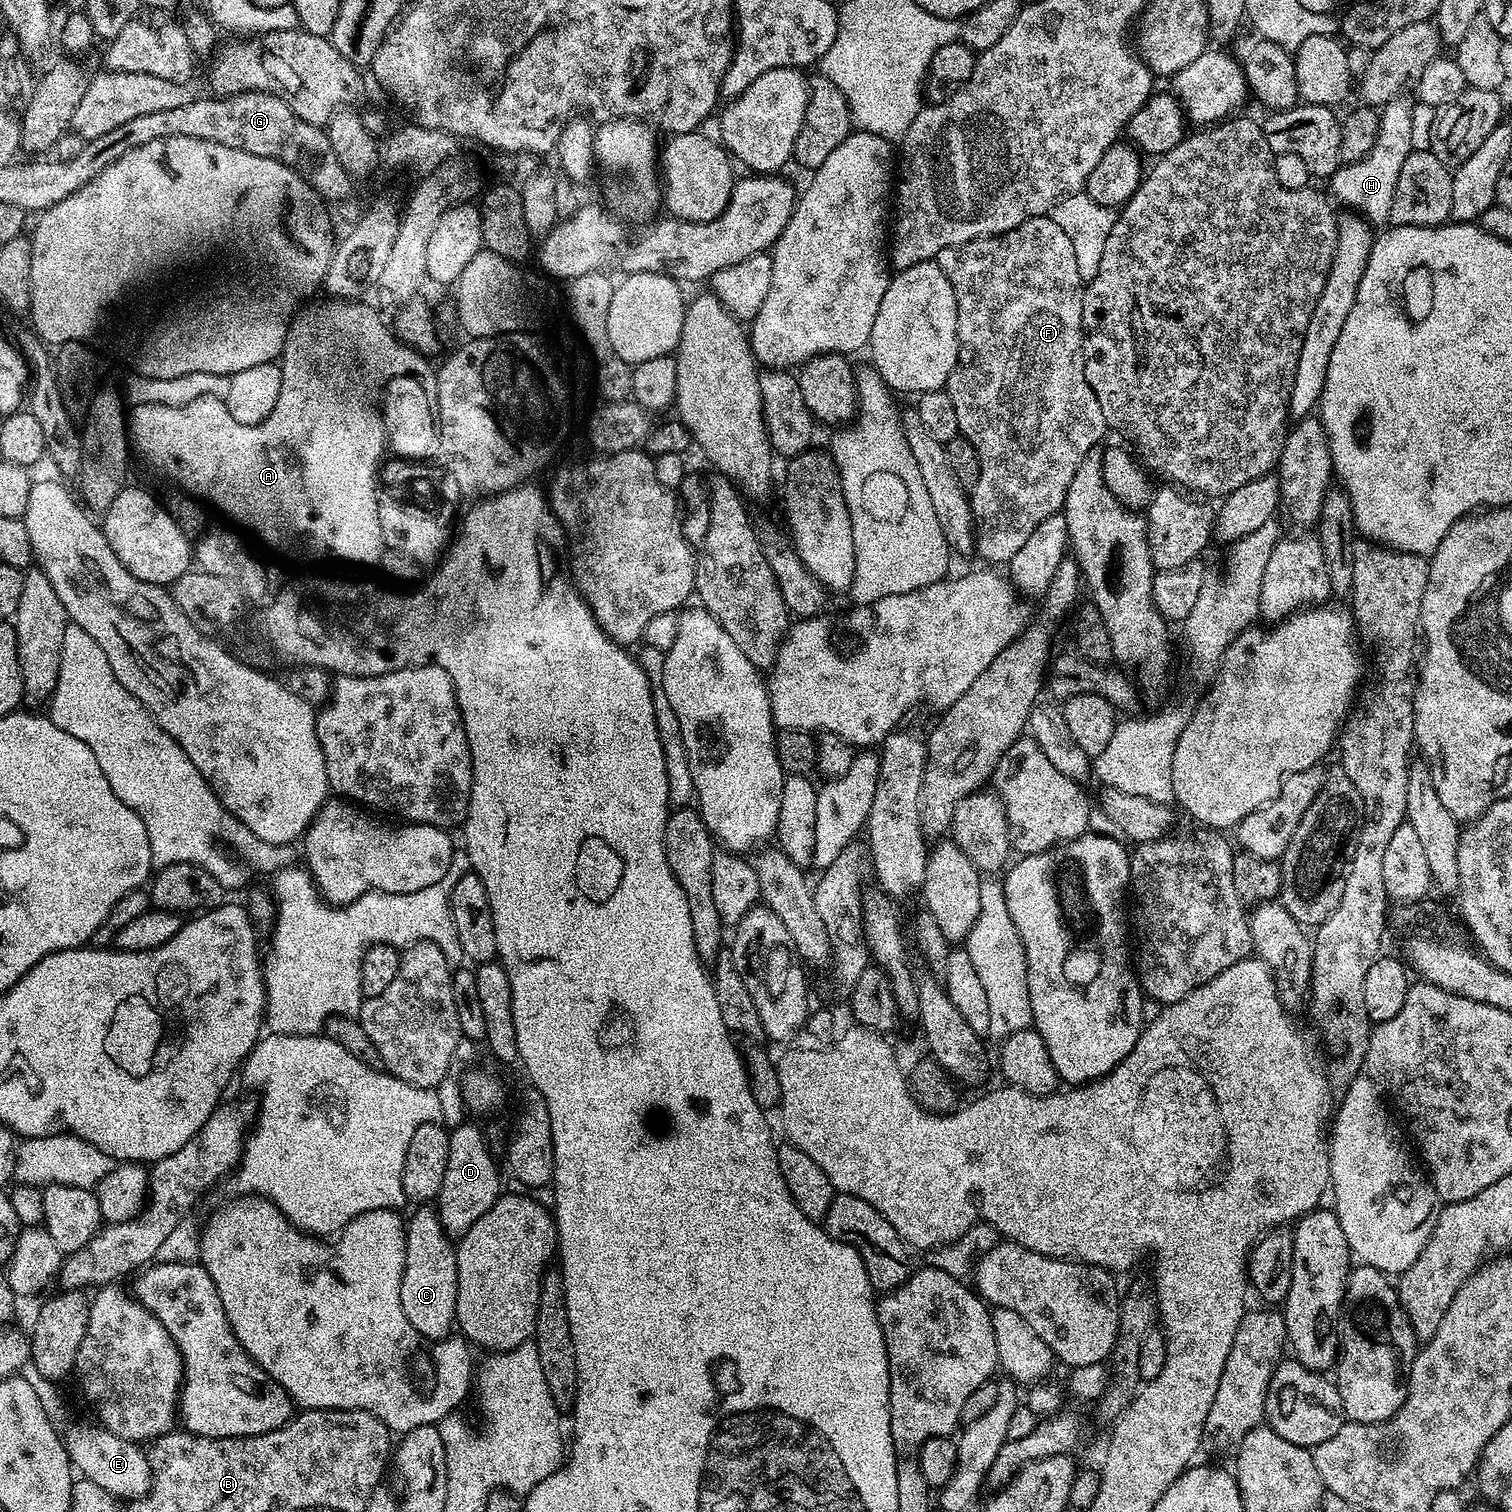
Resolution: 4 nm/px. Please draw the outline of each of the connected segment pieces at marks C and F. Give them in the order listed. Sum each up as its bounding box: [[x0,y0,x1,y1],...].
[[402,1206,458,1340],[936,215,1106,565]]

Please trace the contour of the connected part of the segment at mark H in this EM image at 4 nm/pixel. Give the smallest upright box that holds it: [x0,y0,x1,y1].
[1330,98,1414,226]

